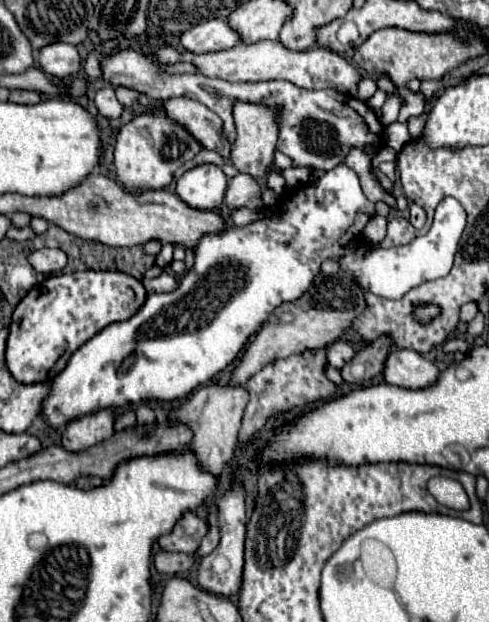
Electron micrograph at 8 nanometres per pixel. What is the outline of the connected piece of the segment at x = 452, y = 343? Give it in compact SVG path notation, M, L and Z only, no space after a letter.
M450 338L442 344L442 350L446 354L454 354L454 352L468 352L470 350L470 344L464 340L464 338Z

